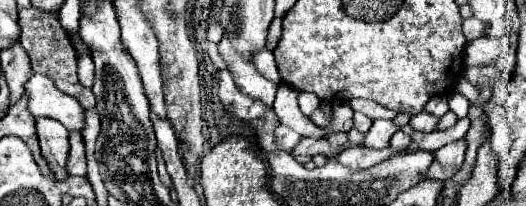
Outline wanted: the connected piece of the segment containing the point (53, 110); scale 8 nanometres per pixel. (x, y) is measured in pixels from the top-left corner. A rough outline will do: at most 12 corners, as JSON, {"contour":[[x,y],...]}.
{"contour":[[47,76],[25,84],[33,116],[85,128],[85,108]]}

